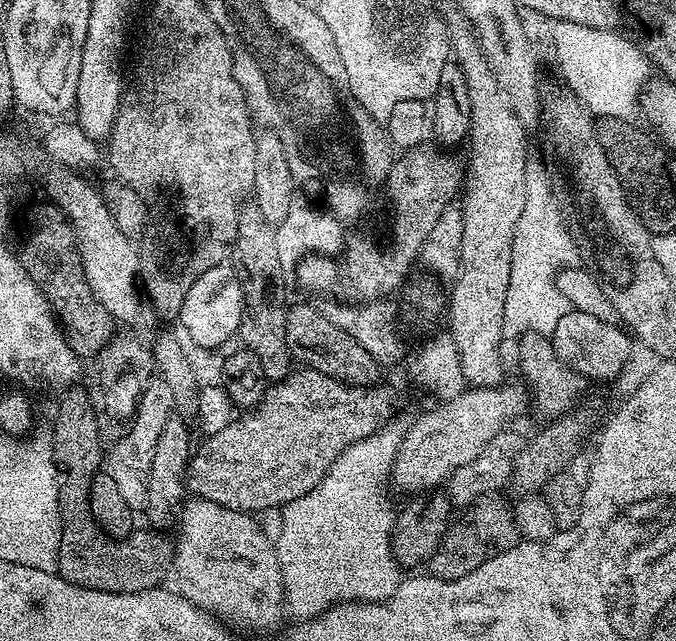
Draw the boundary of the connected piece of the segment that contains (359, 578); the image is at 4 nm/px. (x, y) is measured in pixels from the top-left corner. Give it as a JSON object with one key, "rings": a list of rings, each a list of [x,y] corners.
{"rings":[[[389,422],[370,438],[354,442],[330,466],[330,470],[302,498],[285,504],[280,516],[280,533],[274,536],[276,557],[284,579],[284,599],[287,611],[319,614],[333,604],[345,602],[383,602],[400,588],[402,569],[392,557],[392,529],[394,510],[388,501],[390,473],[400,443],[404,441],[405,429],[396,422]]]}

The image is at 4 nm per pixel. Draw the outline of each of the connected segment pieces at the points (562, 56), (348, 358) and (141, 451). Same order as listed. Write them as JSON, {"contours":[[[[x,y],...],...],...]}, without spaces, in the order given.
{"contours":[[[[559,21],[552,32],[556,43],[556,60],[560,63],[563,83],[583,100],[593,117],[614,116],[617,120],[628,120],[638,112],[638,101],[642,89],[649,79],[649,61],[639,47],[636,48],[620,36],[619,31],[594,30],[590,26],[578,26],[578,22]]],[[[296,304],[287,309],[284,317],[286,338],[284,345],[293,361],[299,362],[305,368],[313,368],[330,378],[349,386],[372,386],[377,383],[380,376],[381,361],[372,356],[366,346],[345,330],[335,319],[330,320],[323,316],[316,308],[308,304]]],[[[159,378],[149,379],[144,385],[144,391],[140,393],[139,400],[136,401],[136,413],[132,415],[130,427],[125,431],[121,440],[115,441],[112,448],[106,452],[106,471],[110,478],[114,478],[118,485],[119,492],[122,493],[122,499],[126,501],[126,506],[134,510],[143,510],[146,506],[146,486],[150,482],[150,462],[154,462],[154,446],[158,443],[158,437],[162,435],[162,430],[166,427],[170,415],[170,397],[168,388],[164,381]]]]}

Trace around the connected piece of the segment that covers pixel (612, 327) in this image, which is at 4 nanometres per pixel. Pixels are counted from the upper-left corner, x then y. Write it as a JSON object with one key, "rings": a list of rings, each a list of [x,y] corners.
{"rings":[[[575,310],[568,311],[560,319],[550,339],[562,363],[592,382],[615,381],[627,360],[634,354],[633,337],[619,323],[602,322],[602,318],[594,318],[594,314]]]}

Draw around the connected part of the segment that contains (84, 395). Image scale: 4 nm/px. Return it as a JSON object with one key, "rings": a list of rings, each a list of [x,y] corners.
{"rings":[[[73,386],[64,389],[59,397],[60,409],[52,420],[52,436],[50,435],[50,447],[52,450],[52,465],[56,467],[56,485],[58,486],[58,510],[60,511],[60,545],[58,546],[58,558],[56,559],[56,572],[63,580],[74,582],[74,586],[82,586],[90,590],[102,590],[114,594],[134,594],[145,592],[151,588],[161,587],[165,583],[164,575],[169,575],[174,564],[174,544],[167,540],[164,534],[156,530],[148,532],[133,531],[130,536],[113,538],[96,525],[96,519],[92,517],[88,491],[92,485],[92,479],[102,468],[102,441],[100,438],[101,423],[96,419],[96,411],[88,397],[87,387]]]}

